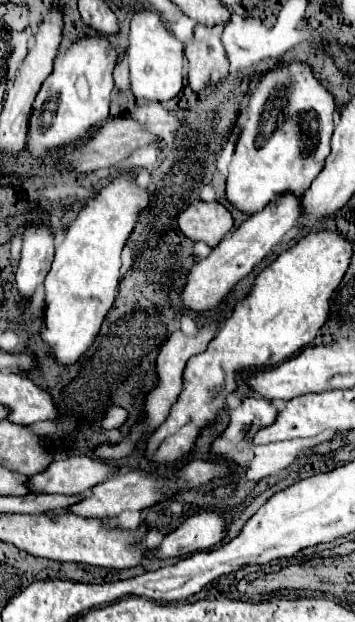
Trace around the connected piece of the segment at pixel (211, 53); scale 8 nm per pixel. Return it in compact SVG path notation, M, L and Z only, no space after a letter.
M196 24L192 40L186 44L188 58L188 80L194 92L200 92L210 82L210 72L220 70L222 76L228 76L228 58L220 36L224 24L202 26Z

